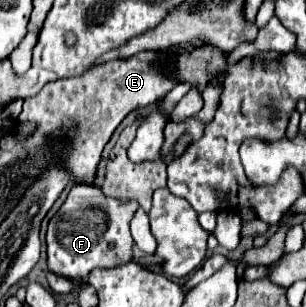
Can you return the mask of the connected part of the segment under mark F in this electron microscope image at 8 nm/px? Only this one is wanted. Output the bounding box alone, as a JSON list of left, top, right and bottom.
[48,185,136,281]

